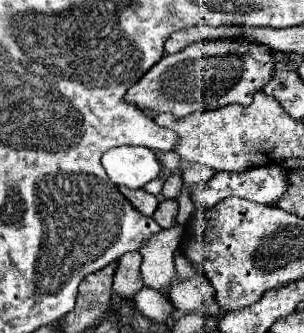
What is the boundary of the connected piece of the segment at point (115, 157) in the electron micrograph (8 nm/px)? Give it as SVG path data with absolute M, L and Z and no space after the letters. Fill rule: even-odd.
M119 146L103 154L101 164L115 186L143 188L159 176L161 164L145 146Z

